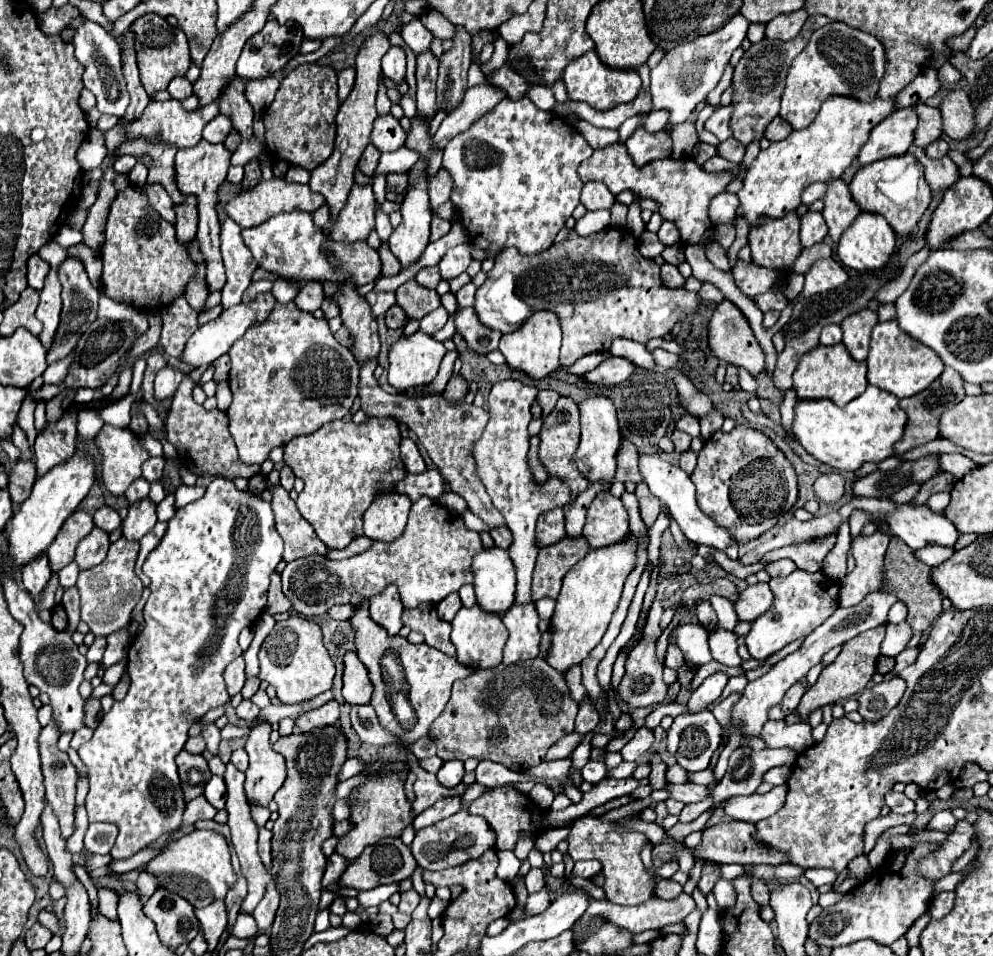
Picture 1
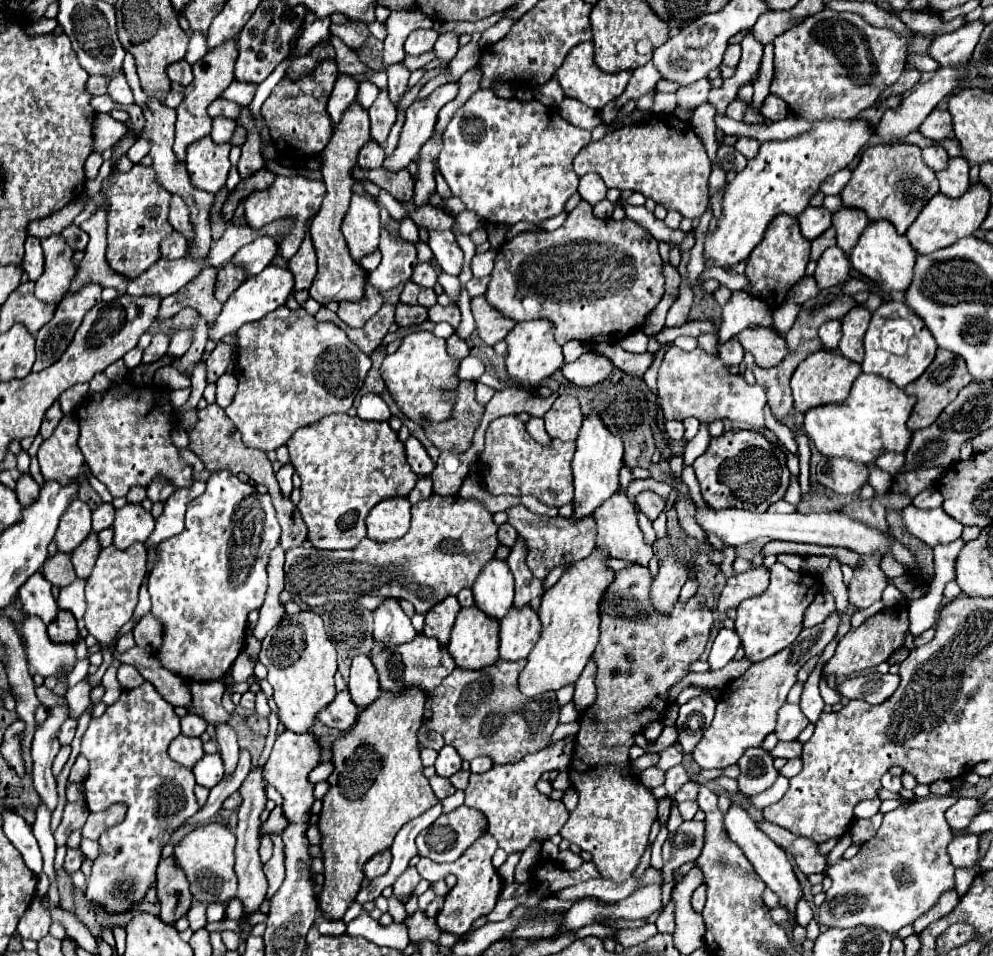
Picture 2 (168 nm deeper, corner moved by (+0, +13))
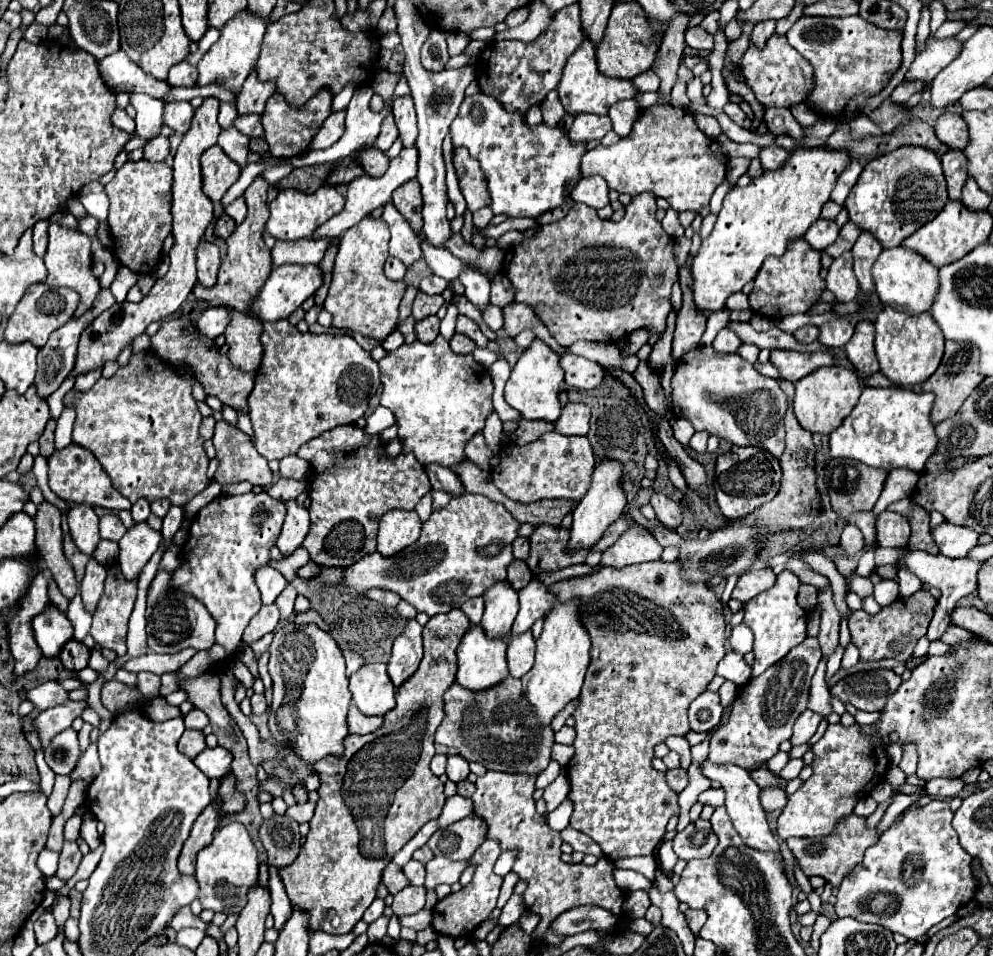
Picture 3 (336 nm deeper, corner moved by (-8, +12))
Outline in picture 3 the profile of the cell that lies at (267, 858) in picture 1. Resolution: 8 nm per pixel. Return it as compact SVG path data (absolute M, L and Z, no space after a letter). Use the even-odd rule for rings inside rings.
M270 867L270 897L272 897L272 917L274 917L274 927L278 931L282 931L284 923L288 921L290 913L292 913L292 905L290 905L290 899L280 883L280 877L278 877L278 869L276 867Z

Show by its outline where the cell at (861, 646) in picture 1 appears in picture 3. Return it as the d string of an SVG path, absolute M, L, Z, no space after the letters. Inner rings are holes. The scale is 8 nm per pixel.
M920 589L912 597L894 601L892 605L884 607L878 615L868 615L866 611L852 613L848 619L848 625L850 625L852 639L860 649L860 659L862 661L878 661L884 657L892 657L898 661L908 661L912 657L916 641L926 635L926 629L932 621L936 603L938 603L936 597L932 597L928 591Z

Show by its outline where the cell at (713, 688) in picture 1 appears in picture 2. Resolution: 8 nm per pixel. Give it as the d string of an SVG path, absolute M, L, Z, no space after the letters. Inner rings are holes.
M722 628L722 630L718 632L718 636L714 638L714 642L712 642L712 648L710 648L710 656L708 656L710 672L724 668L724 666L734 658L738 646L740 646L738 634L736 634L734 630Z

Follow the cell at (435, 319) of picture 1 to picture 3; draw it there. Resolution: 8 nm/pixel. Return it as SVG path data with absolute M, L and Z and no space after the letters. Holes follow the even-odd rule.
M460 315L458 323L456 323L456 331L468 335L478 347L486 347L486 345L488 345L488 339L486 339L486 335L480 331L480 327L478 327L472 319L468 319L468 317L464 317L464 315Z

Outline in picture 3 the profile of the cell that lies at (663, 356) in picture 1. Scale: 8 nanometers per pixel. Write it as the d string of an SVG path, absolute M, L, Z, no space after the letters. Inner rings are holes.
M708 345L682 355L672 377L672 411L676 417L688 419L696 431L708 431L708 435L726 439L732 445L760 447L776 455L776 459L784 451L784 415L788 411L788 399L774 379L754 371L754 365L736 353L716 353Z

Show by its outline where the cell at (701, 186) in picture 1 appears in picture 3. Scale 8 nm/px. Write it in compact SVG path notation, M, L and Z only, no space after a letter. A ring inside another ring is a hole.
M652 105L642 111L628 137L610 147L598 145L590 149L582 157L580 171L582 177L604 177L608 187L616 189L618 193L640 195L648 191L656 197L664 197L678 213L698 213L704 205L710 203L714 189L724 181L726 163L728 159L720 151L718 141L706 137L698 129L690 109Z

